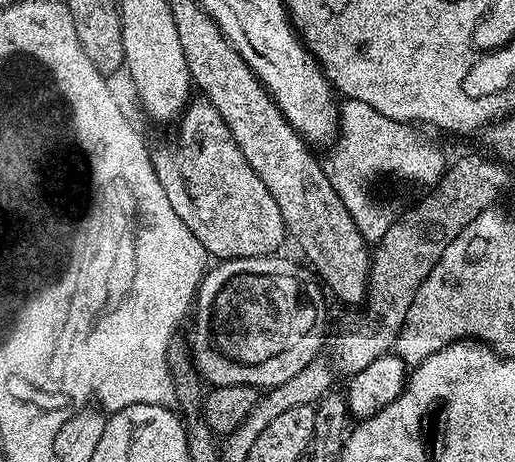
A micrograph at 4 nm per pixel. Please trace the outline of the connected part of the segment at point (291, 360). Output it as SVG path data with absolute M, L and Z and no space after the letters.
M278 254L262 255L261 257L245 257L244 259L225 259L216 262L203 276L199 284L198 294L194 298L193 314L191 319L191 341L189 348L191 361L195 371L198 372L200 380L204 384L209 383L212 388L223 386L249 386L256 389L268 389L289 381L291 377L300 373L305 365L320 354L319 346L323 343L323 322L327 319L327 307L323 304L324 288L320 280L302 262L294 263L291 259L279 259Z

